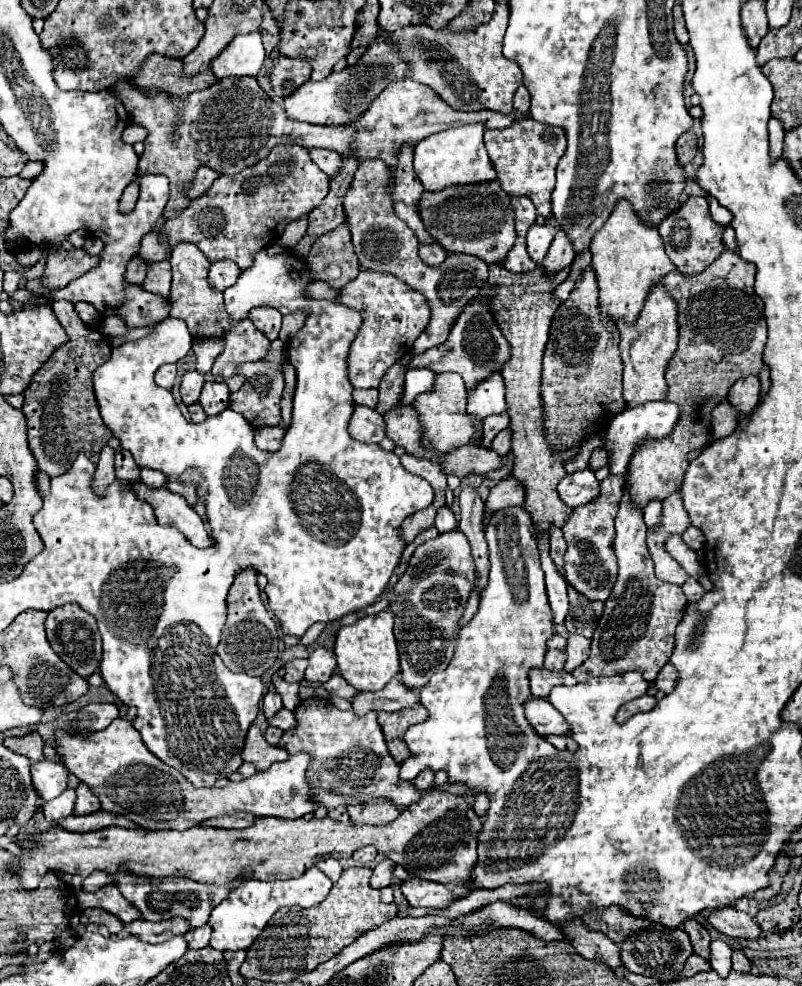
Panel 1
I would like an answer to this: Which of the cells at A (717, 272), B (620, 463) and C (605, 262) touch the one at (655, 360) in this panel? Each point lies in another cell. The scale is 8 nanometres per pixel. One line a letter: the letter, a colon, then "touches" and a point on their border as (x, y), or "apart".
A: touches (677, 336)
B: touches (645, 402)
C: touches (640, 311)

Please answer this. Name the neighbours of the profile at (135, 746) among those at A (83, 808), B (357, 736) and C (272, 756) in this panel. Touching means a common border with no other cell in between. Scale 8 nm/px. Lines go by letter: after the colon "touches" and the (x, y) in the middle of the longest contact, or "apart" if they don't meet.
A: touches (92, 793)
B: touches (306, 775)
C: touches (274, 762)

